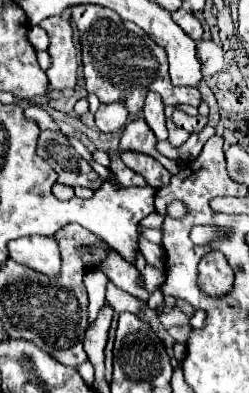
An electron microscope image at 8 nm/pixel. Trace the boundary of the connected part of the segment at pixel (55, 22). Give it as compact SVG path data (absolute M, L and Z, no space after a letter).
M50 16L40 22L40 26L48 32L50 46L48 54L52 60L48 74L50 86L56 90L68 90L76 86L76 48L72 42L72 24L68 16Z

